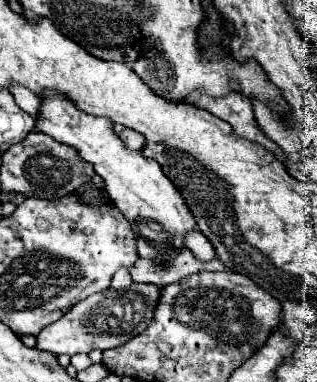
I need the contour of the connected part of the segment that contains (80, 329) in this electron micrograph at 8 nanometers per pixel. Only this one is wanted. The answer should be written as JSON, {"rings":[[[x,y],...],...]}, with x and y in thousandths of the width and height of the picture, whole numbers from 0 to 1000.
{"rings":[[[420,743],[407,759],[356,759],[338,754],[312,770],[281,775],[274,785],[230,801],[211,822],[199,822],[174,848],[155,848],[123,869],[117,911],[161,927],[249,927],[287,921],[300,911],[344,916],[394,901],[407,885],[445,874],[483,832],[489,801],[502,791],[502,749],[483,743]]]}

